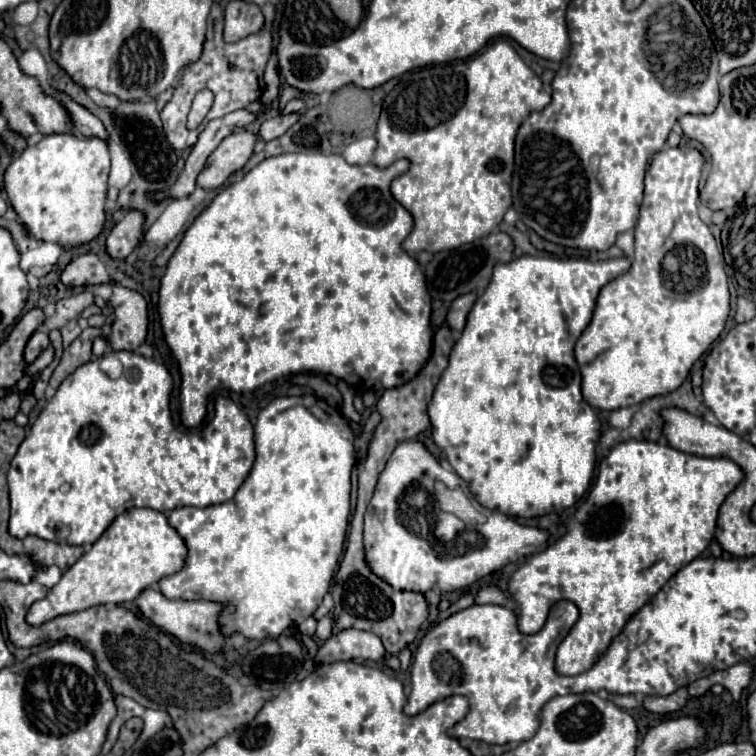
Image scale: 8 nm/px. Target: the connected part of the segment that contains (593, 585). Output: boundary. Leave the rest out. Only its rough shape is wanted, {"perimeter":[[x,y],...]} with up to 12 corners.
{"perimeter":[[628,440],[566,534],[508,580],[518,630],[580,618],[555,668],[592,668],[710,544],[744,472]]}

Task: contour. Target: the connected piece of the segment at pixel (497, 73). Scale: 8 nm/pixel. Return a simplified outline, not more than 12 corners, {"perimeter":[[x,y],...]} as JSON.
{"perimeter":[[499,38],[386,94],[408,254],[488,236],[514,136],[550,102]]}

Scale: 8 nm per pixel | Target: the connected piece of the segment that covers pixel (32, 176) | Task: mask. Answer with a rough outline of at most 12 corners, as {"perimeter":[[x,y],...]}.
{"perimeter":[[42,136],[4,174],[36,240],[78,246],[104,226],[100,138]]}

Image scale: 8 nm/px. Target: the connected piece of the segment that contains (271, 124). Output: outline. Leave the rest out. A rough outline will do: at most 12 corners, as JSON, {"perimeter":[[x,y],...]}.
{"perimeter":[[278,114],[262,122],[264,142],[282,136],[300,114]]}

